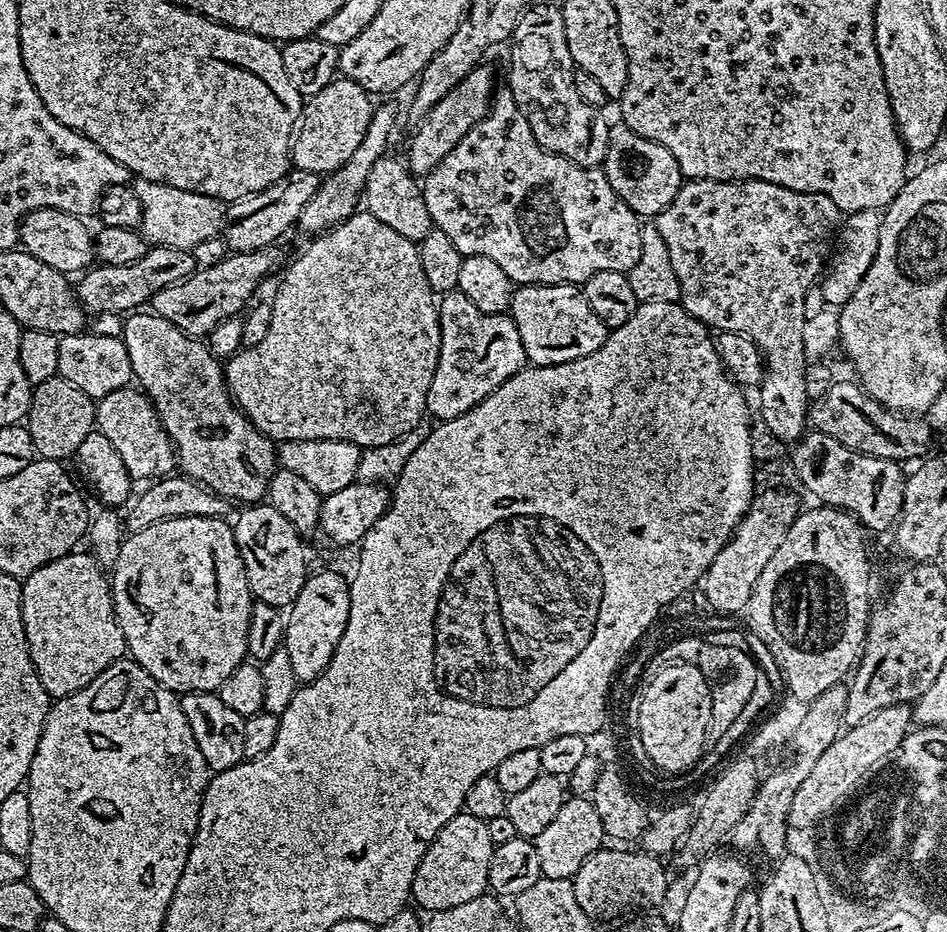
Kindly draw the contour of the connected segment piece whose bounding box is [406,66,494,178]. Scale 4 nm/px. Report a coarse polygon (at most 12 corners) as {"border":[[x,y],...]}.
{"border":[[477,66],[415,125],[406,168],[433,172],[488,115],[492,72]]}

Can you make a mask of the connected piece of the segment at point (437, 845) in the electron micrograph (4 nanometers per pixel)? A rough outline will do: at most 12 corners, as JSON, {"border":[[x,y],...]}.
{"border":[[461,814],[441,826],[414,866],[417,909],[479,900],[490,843]]}

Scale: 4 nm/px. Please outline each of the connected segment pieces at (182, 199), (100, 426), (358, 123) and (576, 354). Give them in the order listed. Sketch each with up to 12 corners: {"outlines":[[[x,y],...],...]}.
{"outlines":[[[145,183],[149,245],[190,250],[221,231],[221,201]],[[129,387],[95,403],[94,428],[133,481],[172,472],[175,451]],[[333,79],[309,95],[290,164],[337,172],[358,150],[369,93]],[[525,284],[510,319],[538,368],[606,335],[574,284]]]}

